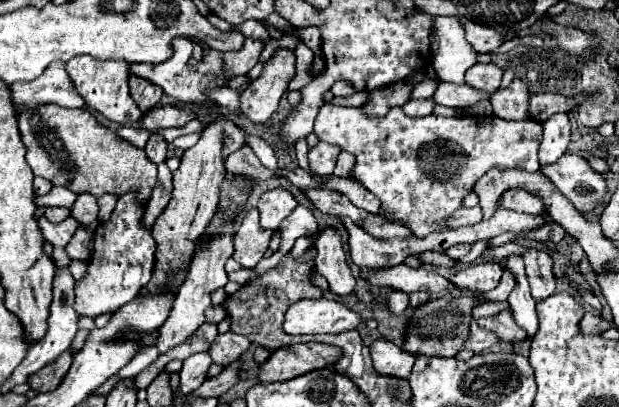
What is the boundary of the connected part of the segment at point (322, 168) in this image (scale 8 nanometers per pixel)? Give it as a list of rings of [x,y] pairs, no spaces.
[[[319,142],[313,150],[309,150],[309,164],[315,174],[333,174],[335,168],[335,158],[339,154],[339,146]]]

